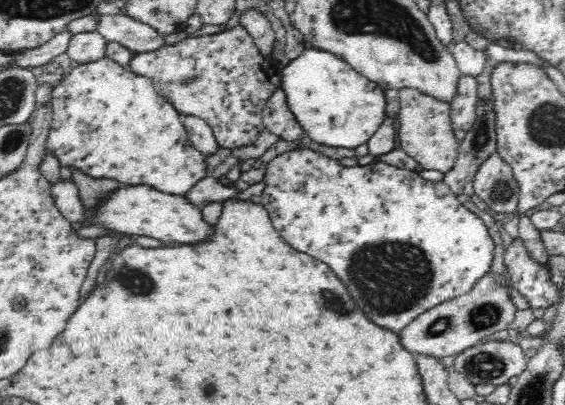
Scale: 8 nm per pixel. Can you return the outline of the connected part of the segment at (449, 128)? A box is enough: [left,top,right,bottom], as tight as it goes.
[397,88,461,172]

